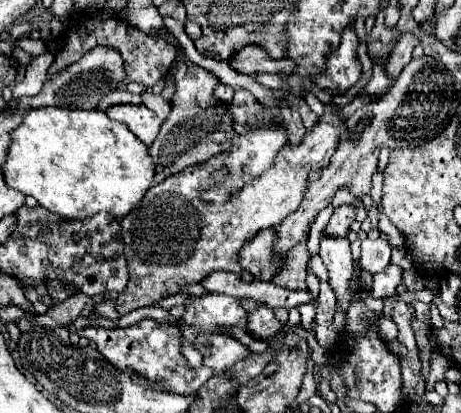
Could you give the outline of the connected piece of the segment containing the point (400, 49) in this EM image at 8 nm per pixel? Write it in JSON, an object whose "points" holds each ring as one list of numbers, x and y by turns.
{"points":[[411,33,401,35,401,39,395,43,395,47,385,63,385,73,389,77,395,79,405,69,405,65,411,61,411,51,415,45,419,45,419,39,415,35,411,35]]}

